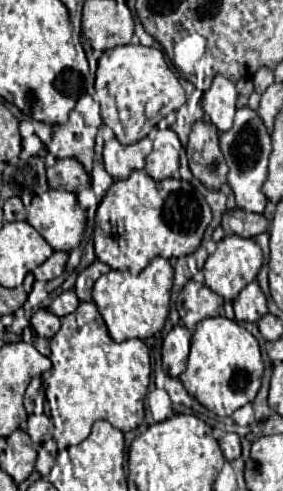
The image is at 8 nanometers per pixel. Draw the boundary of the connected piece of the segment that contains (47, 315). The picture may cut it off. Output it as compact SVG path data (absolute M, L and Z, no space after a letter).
M41 308L41 310L33 312L33 316L31 316L31 326L35 328L35 332L37 332L39 336L51 338L51 336L59 330L61 322L59 322L59 318L57 318L55 314L51 314L49 310Z

